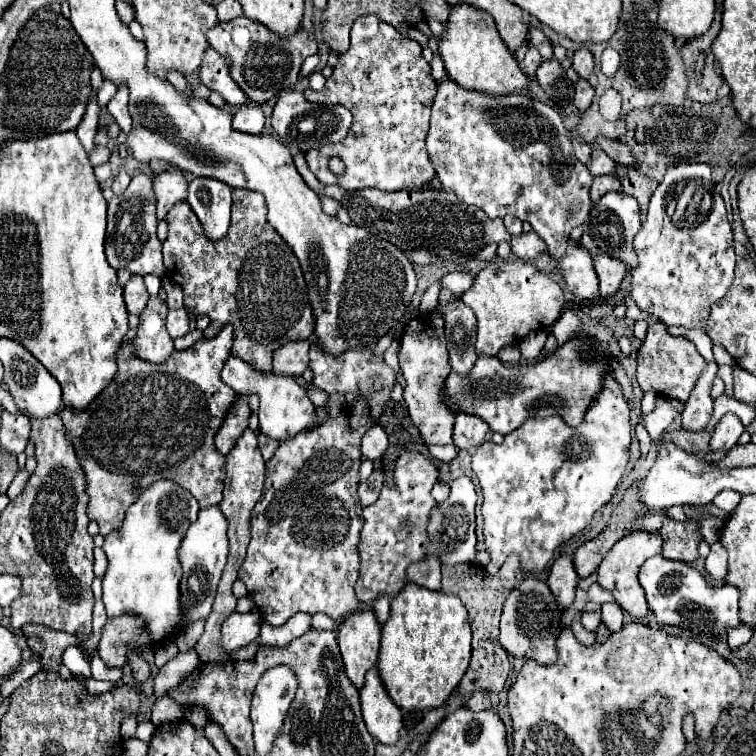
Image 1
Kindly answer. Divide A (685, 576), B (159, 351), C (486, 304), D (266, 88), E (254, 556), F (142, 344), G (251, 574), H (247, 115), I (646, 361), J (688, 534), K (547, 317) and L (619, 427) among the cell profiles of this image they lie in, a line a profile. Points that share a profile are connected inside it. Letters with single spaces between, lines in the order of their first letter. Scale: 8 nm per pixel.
A
B F
C K
D
E G
H
I
J
L

